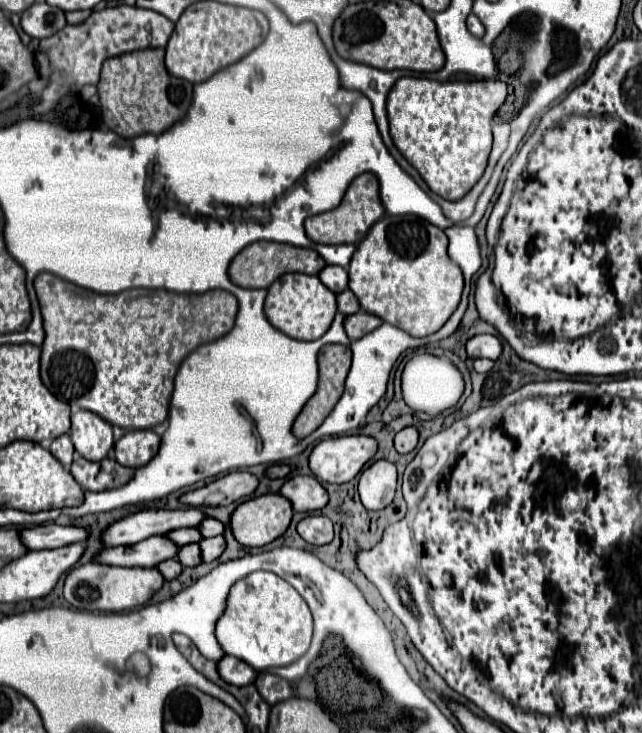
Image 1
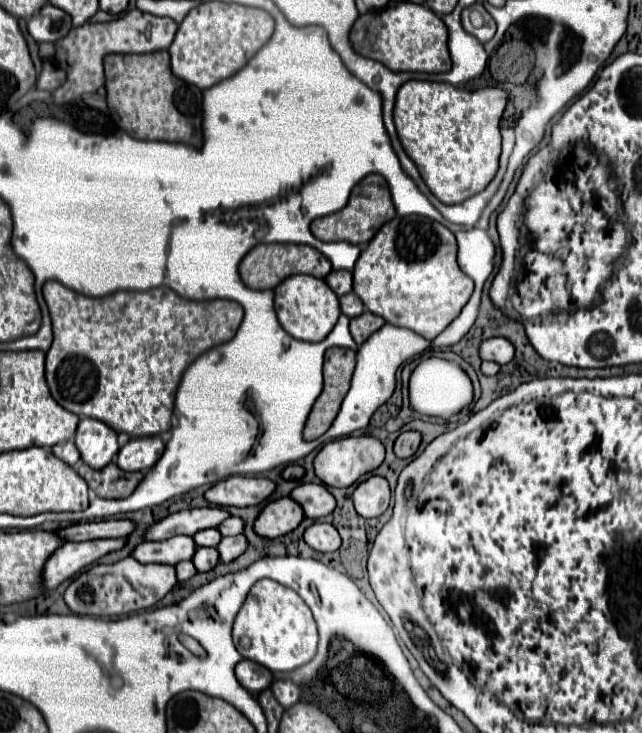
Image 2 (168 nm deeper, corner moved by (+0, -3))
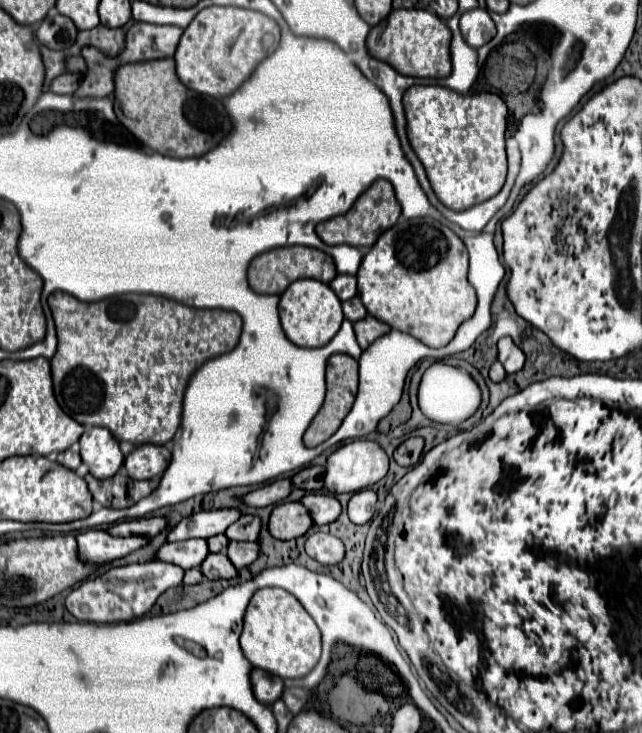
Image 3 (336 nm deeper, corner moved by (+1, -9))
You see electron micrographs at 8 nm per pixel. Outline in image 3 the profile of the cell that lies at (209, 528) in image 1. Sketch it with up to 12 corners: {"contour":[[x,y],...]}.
{"contour":[[242,515],[226,529],[232,541],[258,541],[262,521]]}

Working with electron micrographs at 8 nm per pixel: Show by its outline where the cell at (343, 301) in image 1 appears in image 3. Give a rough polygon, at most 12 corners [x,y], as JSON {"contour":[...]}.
{"contour":[[360,297],[342,303],[346,319],[356,323],[368,315]]}

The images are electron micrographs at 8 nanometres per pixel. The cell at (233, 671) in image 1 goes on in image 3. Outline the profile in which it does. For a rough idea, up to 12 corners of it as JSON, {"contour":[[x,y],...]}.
{"contour":[[264,669],[252,671],[254,695],[272,705],[284,681]]}

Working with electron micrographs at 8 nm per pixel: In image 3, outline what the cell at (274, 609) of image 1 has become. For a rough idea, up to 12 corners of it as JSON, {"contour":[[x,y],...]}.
{"contour":[[254,593],[240,645],[254,667],[308,675],[320,629],[294,595]]}

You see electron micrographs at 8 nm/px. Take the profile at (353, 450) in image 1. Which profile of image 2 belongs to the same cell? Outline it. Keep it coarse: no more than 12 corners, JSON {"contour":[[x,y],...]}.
{"contour":[[371,435],[323,445],[315,475],[349,487],[377,469],[385,447]]}

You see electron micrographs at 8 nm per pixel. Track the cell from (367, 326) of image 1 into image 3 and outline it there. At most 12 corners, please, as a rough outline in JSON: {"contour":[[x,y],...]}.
{"contour":[[366,315],[354,323],[358,345],[366,349],[390,325]]}

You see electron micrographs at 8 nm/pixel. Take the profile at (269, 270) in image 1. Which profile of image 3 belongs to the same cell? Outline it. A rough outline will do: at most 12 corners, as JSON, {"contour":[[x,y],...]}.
{"contour":[[294,245],[258,255],[248,269],[256,293],[282,293],[306,277],[330,283],[334,259]]}

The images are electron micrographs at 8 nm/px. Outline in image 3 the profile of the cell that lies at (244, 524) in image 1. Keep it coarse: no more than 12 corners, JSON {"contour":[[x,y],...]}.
{"contour":[[282,503],[270,513],[276,539],[302,537],[312,517],[302,503]]}

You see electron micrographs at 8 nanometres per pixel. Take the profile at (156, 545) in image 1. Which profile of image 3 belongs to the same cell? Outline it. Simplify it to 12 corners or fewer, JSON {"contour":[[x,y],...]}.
{"contour":[[206,539],[166,543],[158,559],[182,569],[198,567],[208,555]]}

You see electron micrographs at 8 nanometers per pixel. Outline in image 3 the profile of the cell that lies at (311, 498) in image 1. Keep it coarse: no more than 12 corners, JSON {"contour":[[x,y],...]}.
{"contour":[[308,493],[302,505],[316,525],[338,519],[342,507],[334,495]]}

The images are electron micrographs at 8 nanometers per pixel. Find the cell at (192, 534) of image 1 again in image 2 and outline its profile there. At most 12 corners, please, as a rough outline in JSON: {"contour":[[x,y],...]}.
{"contour":[[205,529],[193,535],[195,545],[215,547],[221,541],[217,529]]}

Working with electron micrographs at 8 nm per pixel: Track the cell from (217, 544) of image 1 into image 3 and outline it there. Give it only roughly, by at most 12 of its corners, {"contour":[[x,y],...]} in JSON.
{"contour":[[230,541],[228,559],[236,569],[258,557],[258,543]]}

